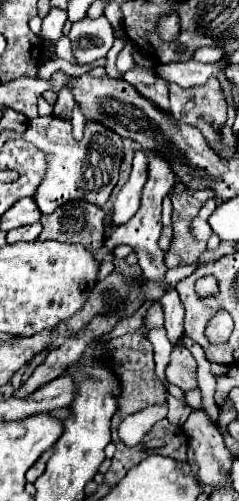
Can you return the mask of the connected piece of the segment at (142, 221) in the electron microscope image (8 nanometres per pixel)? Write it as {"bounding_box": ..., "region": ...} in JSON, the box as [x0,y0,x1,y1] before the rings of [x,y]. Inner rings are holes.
{"bounding_box":[94,154,176,280],"region":[[[148,154],[148,158],[150,158],[150,164],[148,164],[148,182],[146,182],[146,186],[144,186],[144,190],[142,190],[140,210],[138,210],[136,216],[130,218],[126,224],[118,226],[118,228],[110,234],[110,238],[104,242],[102,250],[94,252],[94,256],[96,256],[98,260],[104,260],[104,256],[110,254],[116,246],[128,244],[128,246],[132,246],[134,252],[138,254],[138,262],[140,262],[140,266],[144,268],[144,278],[146,278],[146,280],[162,280],[162,276],[166,276],[166,272],[168,272],[168,268],[166,268],[166,264],[164,264],[164,252],[162,252],[160,246],[158,246],[158,238],[160,238],[160,232],[162,232],[162,220],[160,220],[160,216],[162,216],[162,200],[164,200],[164,196],[172,190],[172,186],[176,184],[176,176],[174,176],[174,172],[170,170],[168,162],[162,160],[160,156]]]}

